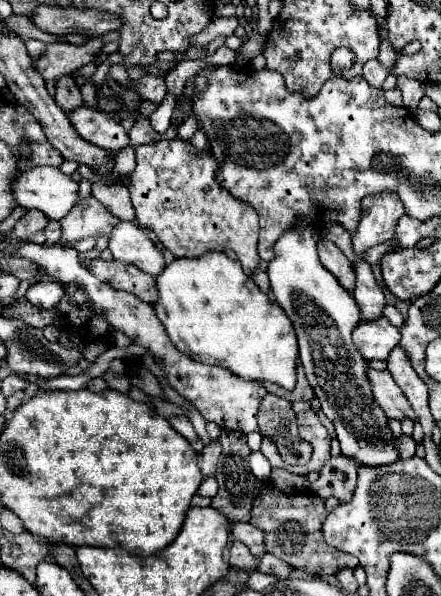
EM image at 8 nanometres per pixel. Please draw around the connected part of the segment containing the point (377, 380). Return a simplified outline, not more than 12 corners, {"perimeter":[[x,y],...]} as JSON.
{"perimeter":[[369,367],[375,401],[391,419],[411,417],[407,397],[389,371]]}

